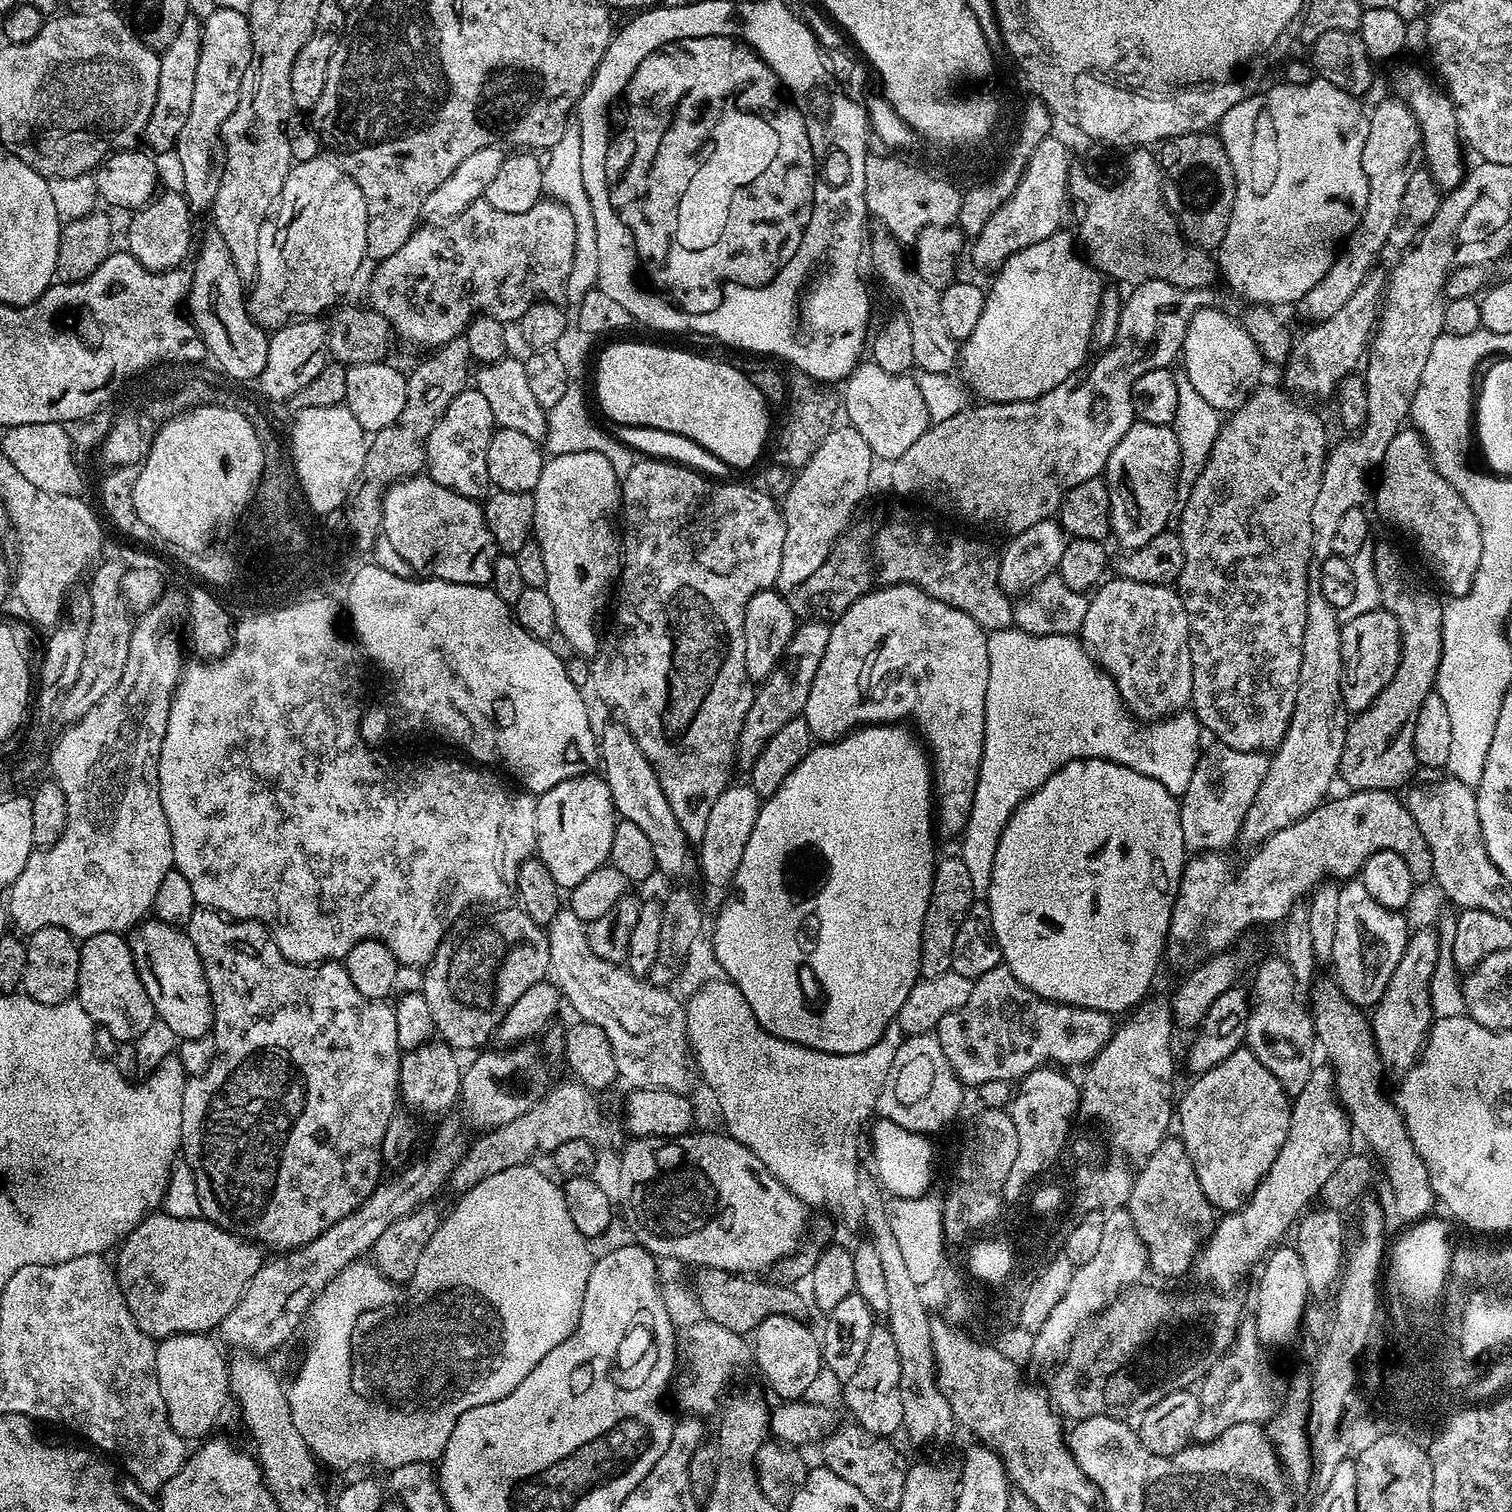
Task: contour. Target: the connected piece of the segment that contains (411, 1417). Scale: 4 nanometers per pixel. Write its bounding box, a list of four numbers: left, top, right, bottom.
[288,1163,594,1468]

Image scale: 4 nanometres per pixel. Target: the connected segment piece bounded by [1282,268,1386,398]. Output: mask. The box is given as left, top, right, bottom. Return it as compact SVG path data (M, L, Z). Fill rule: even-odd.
M1374 268L1365 276L1357 290L1351 294L1344 306L1331 318L1311 325L1304 337L1292 345L1292 353L1283 369L1283 387L1297 397L1328 396L1335 391L1338 381L1346 373L1355 371L1367 351L1367 345L1378 320L1378 309L1382 300L1386 278Z

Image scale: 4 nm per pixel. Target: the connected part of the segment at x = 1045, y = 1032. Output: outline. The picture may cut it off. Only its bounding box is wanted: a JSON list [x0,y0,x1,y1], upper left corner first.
[934,966,1114,1086]

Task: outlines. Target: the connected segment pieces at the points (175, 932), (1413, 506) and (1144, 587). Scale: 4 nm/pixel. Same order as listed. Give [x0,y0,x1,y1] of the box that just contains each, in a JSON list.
[[127,918,212,1040],[1374,430,1482,597],[1078,579,1192,722]]

